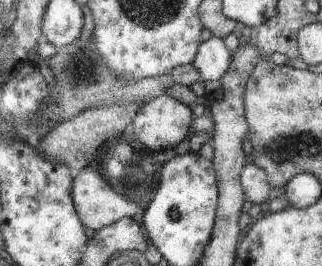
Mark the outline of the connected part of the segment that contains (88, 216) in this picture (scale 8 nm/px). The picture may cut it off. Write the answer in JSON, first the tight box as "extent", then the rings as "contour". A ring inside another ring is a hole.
{"extent":[75,164,145,231],"contour":[[[90,164],[75,178],[75,201],[83,223],[95,231],[116,224],[124,217],[142,225],[145,208],[130,202],[130,198],[118,194],[111,182],[94,170]]]}

